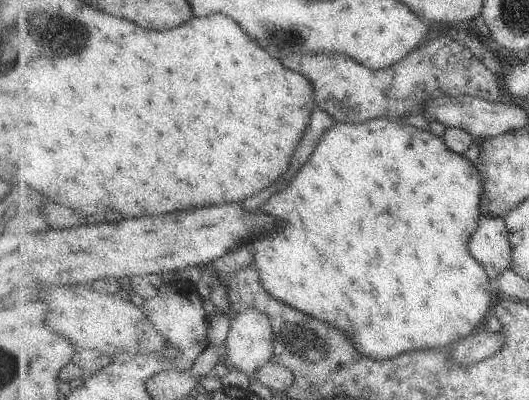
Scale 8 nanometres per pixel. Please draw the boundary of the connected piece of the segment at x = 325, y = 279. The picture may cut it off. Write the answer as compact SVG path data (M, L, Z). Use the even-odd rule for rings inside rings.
M388 118L374 120L362 126L354 124L338 124L328 136L322 140L320 148L304 168L304 172L293 180L288 190L282 190L278 196L274 195L261 208L260 212L272 214L280 218L280 228L274 232L262 234L252 244L256 249L255 266L260 269L262 280L266 290L282 302L286 302L294 308L300 308L302 312L328 322L332 326L338 326L346 330L360 352L378 358L388 360L396 358L400 354L412 352L412 350L434 350L434 348L446 348L454 346L464 336L472 335L474 328L482 322L486 312L490 310L492 294L488 290L488 275L484 272L482 264L472 258L469 244L472 234L478 230L481 212L480 204L483 195L483 179L476 166L464 156L454 152L444 136L438 136L430 131L424 131L412 125L402 126L398 122L392 122Z

